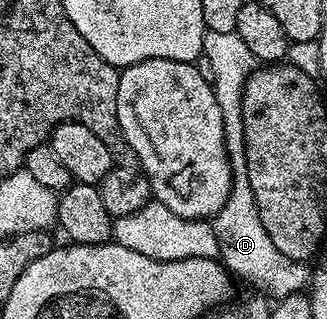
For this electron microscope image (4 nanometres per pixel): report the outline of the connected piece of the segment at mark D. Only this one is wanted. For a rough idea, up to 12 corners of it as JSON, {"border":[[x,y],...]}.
{"border":[[206,30],[202,56],[233,173],[213,219],[220,260],[300,293],[311,271],[275,247],[251,191],[242,91],[256,57],[236,31]]}

